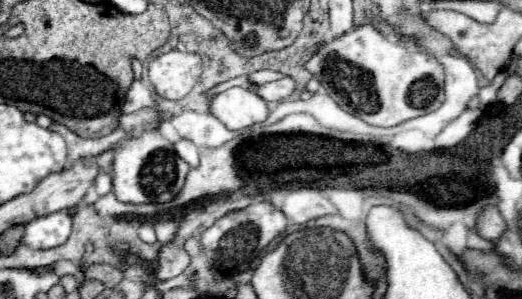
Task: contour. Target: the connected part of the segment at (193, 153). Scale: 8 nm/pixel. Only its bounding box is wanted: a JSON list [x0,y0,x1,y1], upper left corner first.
[175,139,199,167]

